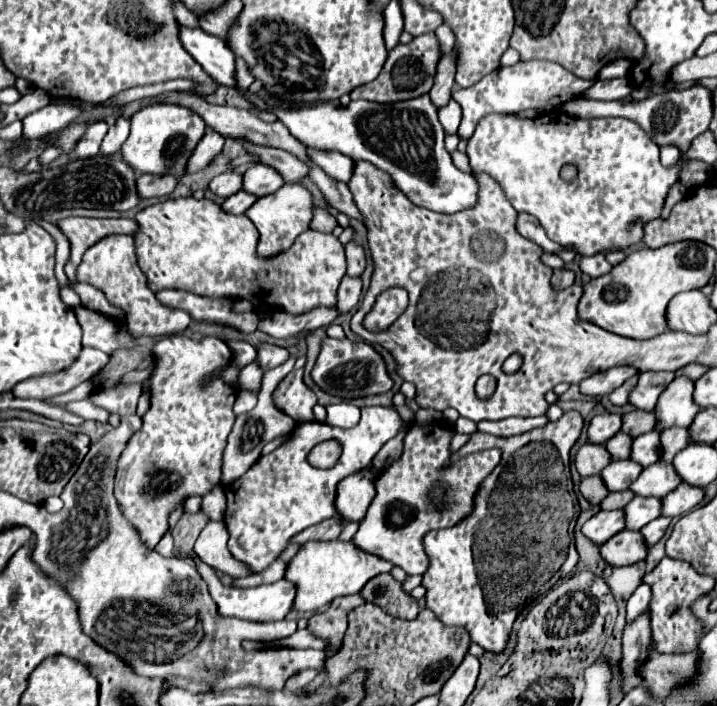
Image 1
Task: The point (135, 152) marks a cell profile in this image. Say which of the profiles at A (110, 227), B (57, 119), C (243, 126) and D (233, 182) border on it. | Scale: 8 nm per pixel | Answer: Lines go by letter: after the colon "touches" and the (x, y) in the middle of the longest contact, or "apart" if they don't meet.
A: apart
B: apart
C: touches (175, 104)
D: apart

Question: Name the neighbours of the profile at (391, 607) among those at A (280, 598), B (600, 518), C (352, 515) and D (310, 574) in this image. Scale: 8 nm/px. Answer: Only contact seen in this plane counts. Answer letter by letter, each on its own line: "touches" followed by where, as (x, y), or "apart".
A: apart
B: apart
C: apart
D: touches (370, 579)

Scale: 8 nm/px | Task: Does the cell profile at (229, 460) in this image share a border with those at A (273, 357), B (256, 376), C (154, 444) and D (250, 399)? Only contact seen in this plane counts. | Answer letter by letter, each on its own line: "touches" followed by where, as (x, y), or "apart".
A: touches (277, 365)
B: touches (261, 381)
C: touches (224, 448)
D: touches (252, 408)

